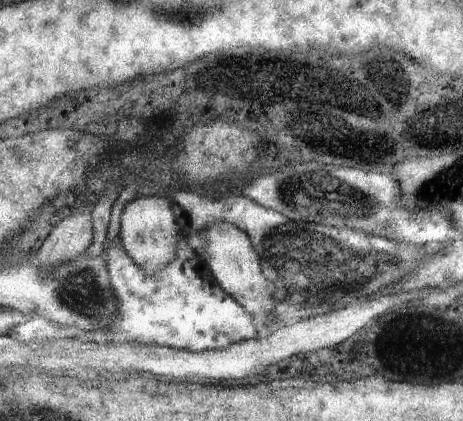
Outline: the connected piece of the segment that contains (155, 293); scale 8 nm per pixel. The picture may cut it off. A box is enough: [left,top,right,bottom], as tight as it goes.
[9,234,260,353]

